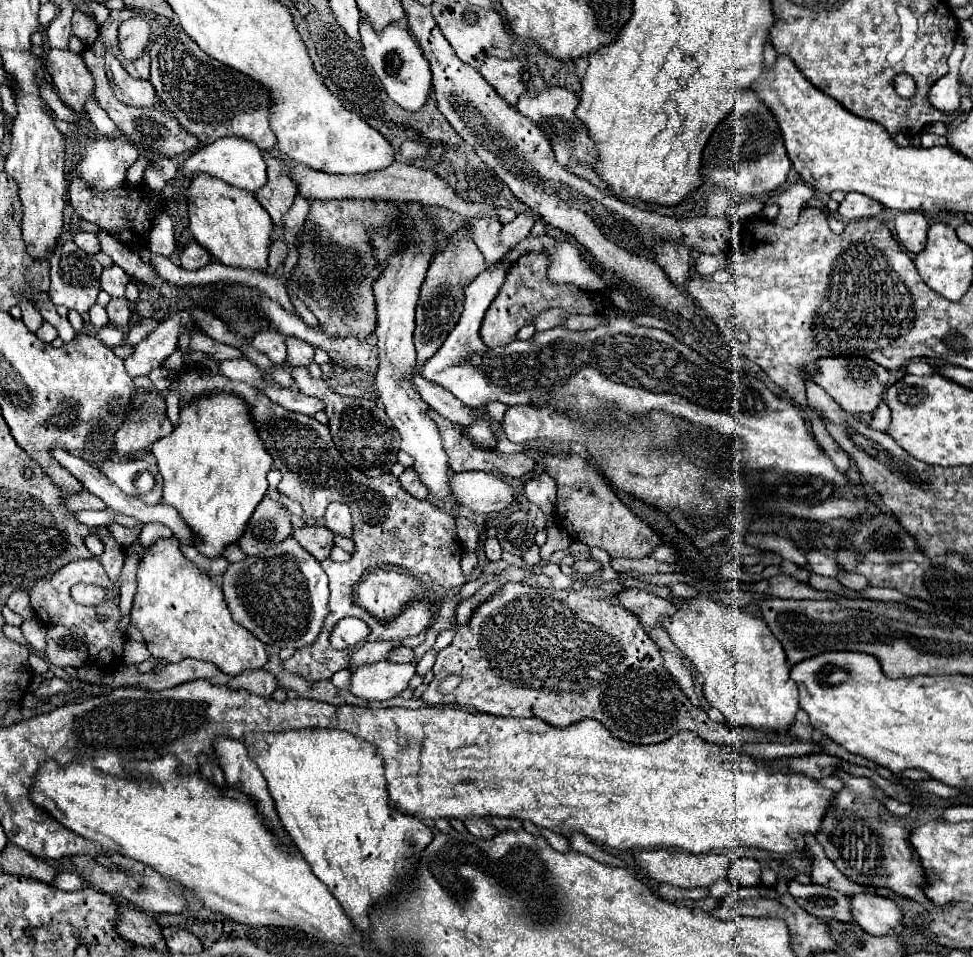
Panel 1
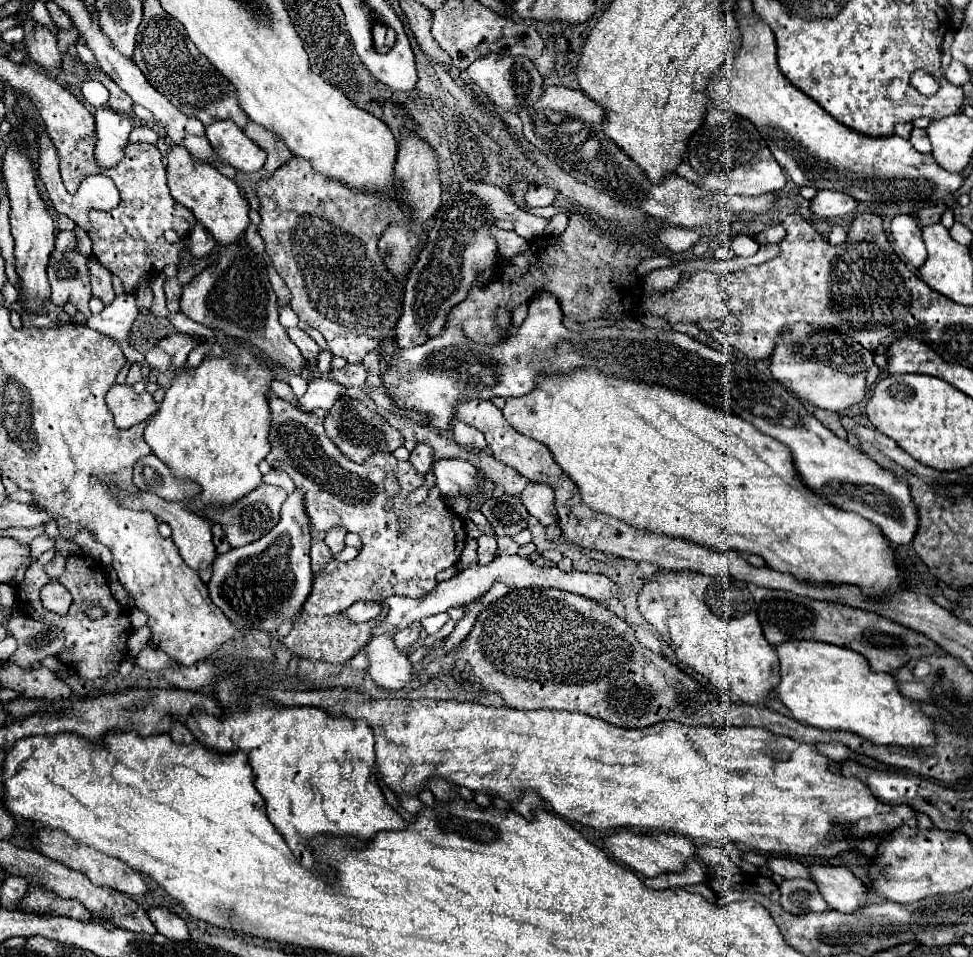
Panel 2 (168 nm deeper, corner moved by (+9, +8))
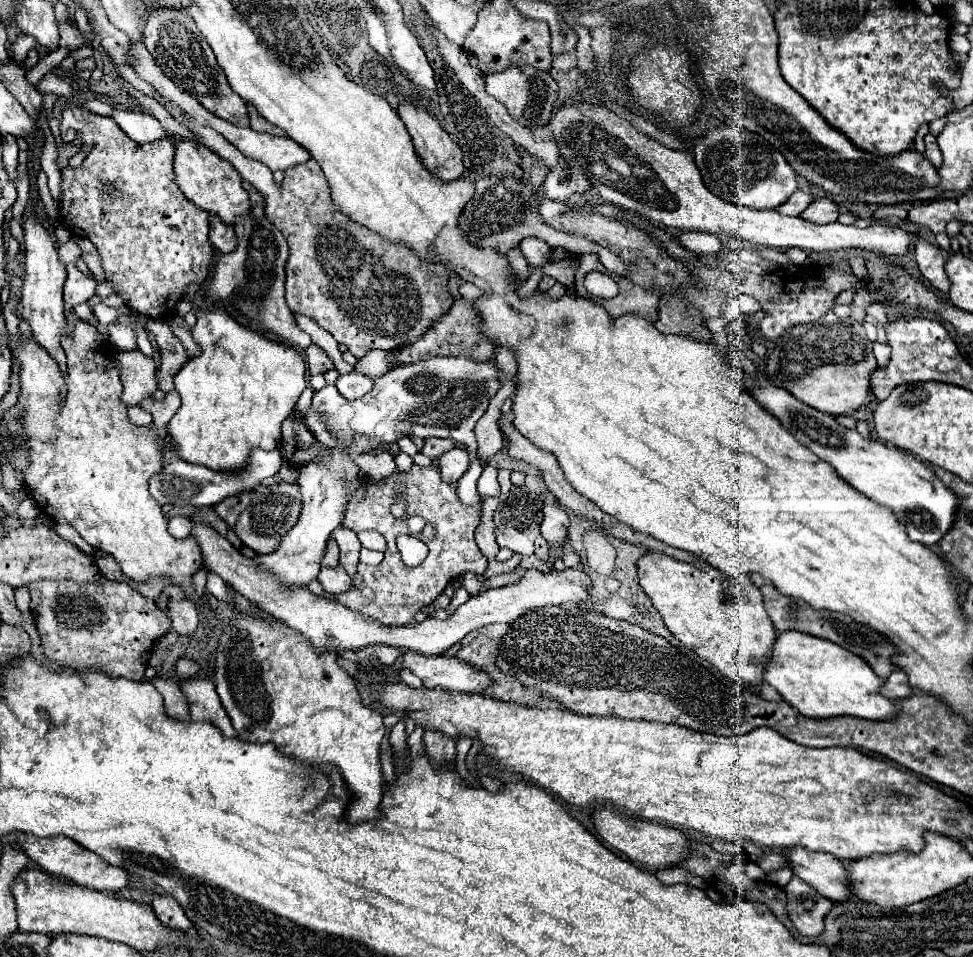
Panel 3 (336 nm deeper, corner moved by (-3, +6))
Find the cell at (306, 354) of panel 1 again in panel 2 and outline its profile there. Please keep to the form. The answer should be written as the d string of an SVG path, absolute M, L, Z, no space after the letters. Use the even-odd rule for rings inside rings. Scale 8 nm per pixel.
M290 328L290 330L288 330L288 336L290 336L290 340L300 348L300 352L302 352L302 356L304 356L306 360L318 358L320 346L318 346L308 334L304 334L300 328Z

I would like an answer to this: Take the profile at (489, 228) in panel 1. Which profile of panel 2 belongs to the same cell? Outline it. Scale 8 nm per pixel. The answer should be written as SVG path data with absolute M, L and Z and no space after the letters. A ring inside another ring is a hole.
M490 226L490 234L494 236L494 240L496 240L498 248L500 248L500 256L502 258L520 254L528 246L528 242L524 238L520 238L516 232L504 232L504 230L496 228L496 226Z

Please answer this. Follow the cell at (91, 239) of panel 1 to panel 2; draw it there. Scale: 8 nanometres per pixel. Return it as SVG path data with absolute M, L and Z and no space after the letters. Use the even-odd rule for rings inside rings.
M62 230L56 236L56 248L66 252L66 250L74 250L76 248L76 234L74 230Z

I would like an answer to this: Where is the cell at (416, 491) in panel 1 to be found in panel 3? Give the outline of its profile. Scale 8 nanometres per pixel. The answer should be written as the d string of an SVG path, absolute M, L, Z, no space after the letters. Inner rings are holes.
M426 438L424 440L424 448L420 452L434 460L434 458L442 456L446 450L452 450L454 446L456 446L456 442L450 440L450 438L446 438L446 440L442 440L442 438Z

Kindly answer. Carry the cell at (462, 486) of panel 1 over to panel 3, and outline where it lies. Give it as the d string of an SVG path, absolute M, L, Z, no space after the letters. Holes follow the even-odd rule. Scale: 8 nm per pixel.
M452 448L444 452L438 458L438 468L442 474L442 480L446 482L458 482L458 478L466 472L468 468L468 454L464 448Z

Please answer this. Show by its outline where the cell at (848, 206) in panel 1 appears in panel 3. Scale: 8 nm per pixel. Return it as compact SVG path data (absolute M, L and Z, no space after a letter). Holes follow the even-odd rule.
M818 198L800 214L800 218L814 224L830 224L838 218L838 204L828 198Z

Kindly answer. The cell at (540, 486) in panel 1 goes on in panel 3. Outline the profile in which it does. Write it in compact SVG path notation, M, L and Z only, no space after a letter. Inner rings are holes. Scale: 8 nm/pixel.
M558 504L544 506L544 520L540 524L540 534L550 546L564 546L568 538L568 514Z

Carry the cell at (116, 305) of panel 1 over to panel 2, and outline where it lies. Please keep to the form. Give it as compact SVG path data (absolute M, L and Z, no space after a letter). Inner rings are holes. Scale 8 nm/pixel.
M92 256L88 260L88 266L90 266L90 282L92 282L92 296L94 298L100 298L104 306L110 306L112 300L116 298L114 290L112 290L112 274L102 266L98 264Z

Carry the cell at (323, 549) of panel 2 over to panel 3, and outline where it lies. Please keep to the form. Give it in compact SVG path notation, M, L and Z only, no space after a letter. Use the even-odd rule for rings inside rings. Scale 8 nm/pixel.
M342 566L322 568L318 574L318 580L328 594L342 594L342 592L350 590L350 586L352 586L352 578L346 574L346 570Z

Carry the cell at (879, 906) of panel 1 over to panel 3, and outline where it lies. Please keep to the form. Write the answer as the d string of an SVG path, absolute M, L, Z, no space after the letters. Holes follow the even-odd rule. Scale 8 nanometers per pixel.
M794 846L786 850L786 860L798 878L802 878L806 884L816 888L822 896L826 896L832 902L842 902L852 898L850 886L848 886L848 872L842 866L840 860L836 860L830 854L822 852L810 852L802 846Z

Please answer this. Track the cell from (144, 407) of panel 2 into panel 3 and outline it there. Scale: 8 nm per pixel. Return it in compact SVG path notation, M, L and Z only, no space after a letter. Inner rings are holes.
M118 350L114 364L120 370L124 384L122 400L128 406L138 406L144 398L150 398L156 390L156 364L140 350Z

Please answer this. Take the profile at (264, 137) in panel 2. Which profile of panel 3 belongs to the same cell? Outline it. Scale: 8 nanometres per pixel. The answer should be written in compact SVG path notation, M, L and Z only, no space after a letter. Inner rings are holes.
M248 104L248 116L250 116L250 128L252 128L252 130L262 130L262 132L274 134L274 136L286 136L286 132L284 132L282 128L274 126L274 124L270 124L266 118L262 118L252 104Z

